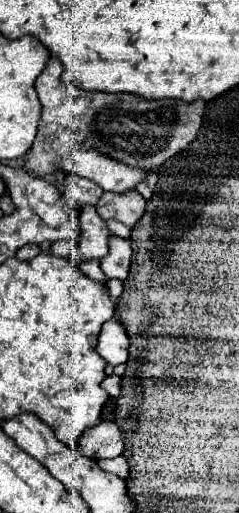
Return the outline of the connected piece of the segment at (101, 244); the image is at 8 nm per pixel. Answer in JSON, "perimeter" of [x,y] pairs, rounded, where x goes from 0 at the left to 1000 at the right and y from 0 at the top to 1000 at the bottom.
{"perimeter":[[[272,386],[297,402],[322,405],[331,417],[331,441],[339,441],[339,468],[331,468],[331,491],[339,507],[406,503],[423,507],[448,495],[448,460],[464,456],[423,421],[406,417],[397,402],[372,398],[322,398],[305,386]]]}

